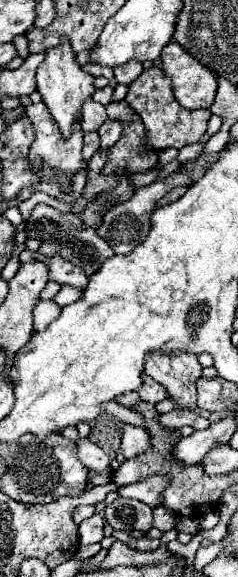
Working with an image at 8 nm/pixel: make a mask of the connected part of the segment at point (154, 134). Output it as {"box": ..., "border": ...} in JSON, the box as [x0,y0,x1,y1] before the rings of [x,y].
{"box":[126,66,212,150],"border":[[[156,66],[144,70],[128,86],[126,102],[142,118],[142,124],[146,128],[146,148],[150,150],[164,150],[164,148],[180,150],[188,144],[200,142],[200,138],[206,134],[206,126],[212,116],[210,110],[188,110],[180,106],[178,100],[174,98],[170,78],[166,78],[166,74]]]}

